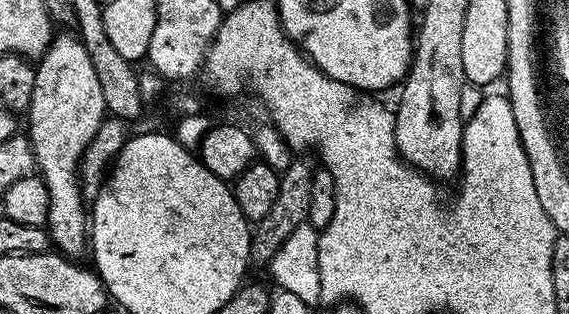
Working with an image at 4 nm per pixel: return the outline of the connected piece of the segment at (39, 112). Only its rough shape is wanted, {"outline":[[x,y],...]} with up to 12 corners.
{"outline":[[55,34],[37,60],[28,138],[45,228],[88,251],[80,168],[108,117],[92,57]]}

